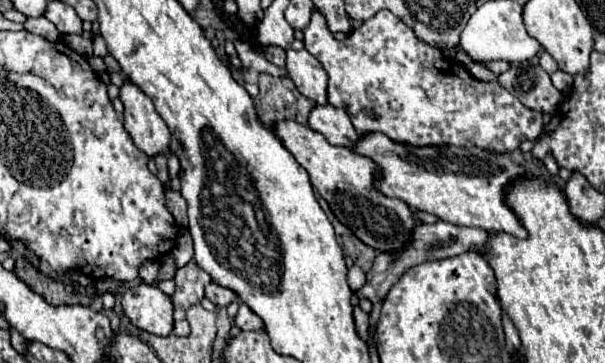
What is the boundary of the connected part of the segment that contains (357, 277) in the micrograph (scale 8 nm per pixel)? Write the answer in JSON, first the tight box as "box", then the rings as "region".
{"box":[347,266,367,292],"region":[[[351,266],[351,268],[349,268],[349,274],[347,274],[347,282],[349,282],[349,288],[351,288],[353,292],[357,292],[357,290],[367,282],[365,272],[363,272],[359,266]]]}

